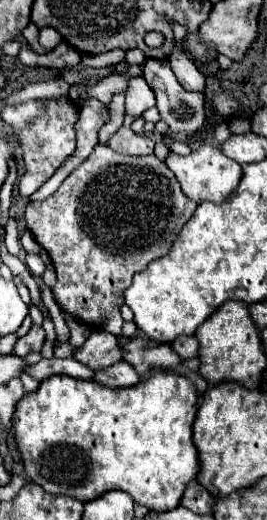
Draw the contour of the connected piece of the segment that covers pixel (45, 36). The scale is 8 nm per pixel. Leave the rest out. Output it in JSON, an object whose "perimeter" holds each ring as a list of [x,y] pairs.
{"perimeter":[[[43,27],[43,29],[41,29],[41,35],[39,35],[39,41],[41,41],[41,45],[43,45],[45,49],[51,49],[51,47],[55,47],[57,43],[61,43],[61,33],[55,31],[53,27]]]}

